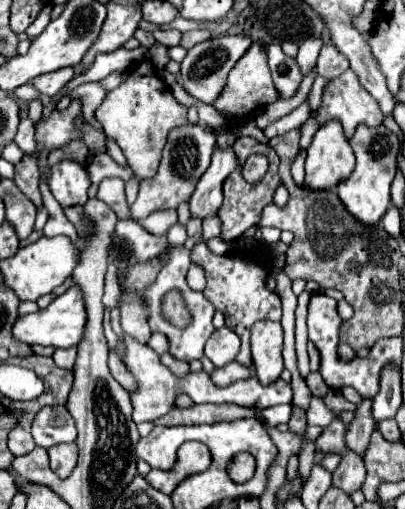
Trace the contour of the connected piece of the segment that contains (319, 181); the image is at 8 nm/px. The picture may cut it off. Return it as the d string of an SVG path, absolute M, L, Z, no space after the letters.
M328 121L316 131L306 157L306 181L310 189L330 189L354 169L354 153L340 129L340 121Z

